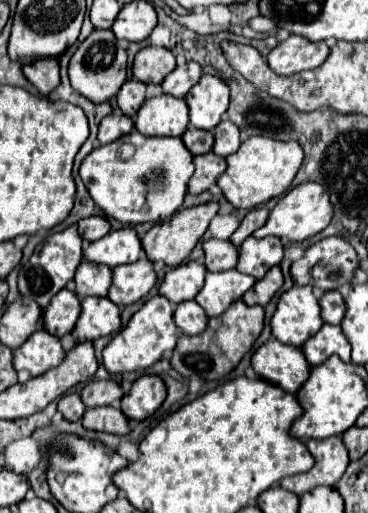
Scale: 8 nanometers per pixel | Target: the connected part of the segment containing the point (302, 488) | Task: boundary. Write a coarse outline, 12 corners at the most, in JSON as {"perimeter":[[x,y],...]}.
{"perimeter":[[341,438],[307,440],[315,458],[309,472],[281,486],[303,496],[315,486],[335,486],[349,456]]}

